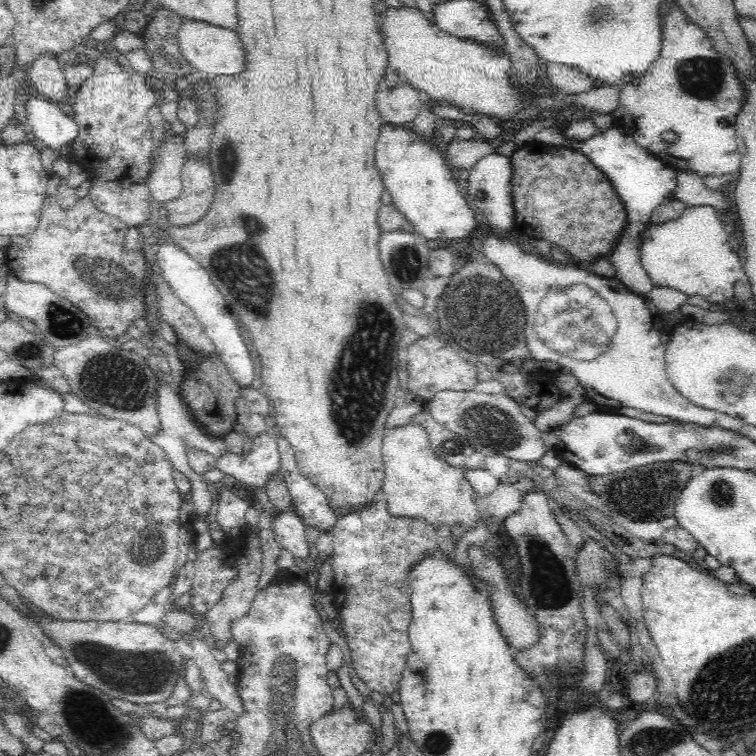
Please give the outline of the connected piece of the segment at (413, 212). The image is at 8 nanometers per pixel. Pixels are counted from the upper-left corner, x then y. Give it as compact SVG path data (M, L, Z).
M382 124L382 134L376 142L376 166L380 170L385 191L392 197L392 203L406 219L406 222L412 224L413 231L428 240L440 240L448 242L448 249L451 250L452 244L464 242L466 238L476 230L476 224L481 222L478 213L464 198L464 188L457 179L456 172L450 168L444 153L437 152L432 148L432 143L426 141L420 135L406 126L394 126L392 124Z

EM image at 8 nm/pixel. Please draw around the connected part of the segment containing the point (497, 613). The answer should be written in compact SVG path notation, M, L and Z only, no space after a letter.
M472 545L467 548L467 557L469 558L468 563L473 569L473 574L479 579L485 582L485 588L489 592L487 599L489 600L491 611L493 614L494 622L504 641L508 643L508 647L511 650L524 650L524 648L530 648L538 644L540 640L540 626L539 622L535 619L531 612L526 610L526 605L522 601L519 595L516 595L506 583L506 576L504 575L504 569L498 562L496 554L488 555L484 551L484 547L478 545Z

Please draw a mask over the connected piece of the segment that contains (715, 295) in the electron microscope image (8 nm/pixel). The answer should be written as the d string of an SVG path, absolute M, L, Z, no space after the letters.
M712 206L686 207L678 220L652 225L641 236L640 263L654 287L672 288L686 297L702 296L716 304L734 295L738 280L746 278L740 256L732 251L728 234Z

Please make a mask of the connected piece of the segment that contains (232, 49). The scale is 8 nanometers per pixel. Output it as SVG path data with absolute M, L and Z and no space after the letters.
M184 20L177 34L179 51L196 71L214 76L230 76L242 72L244 50L236 30L222 28L202 20Z

